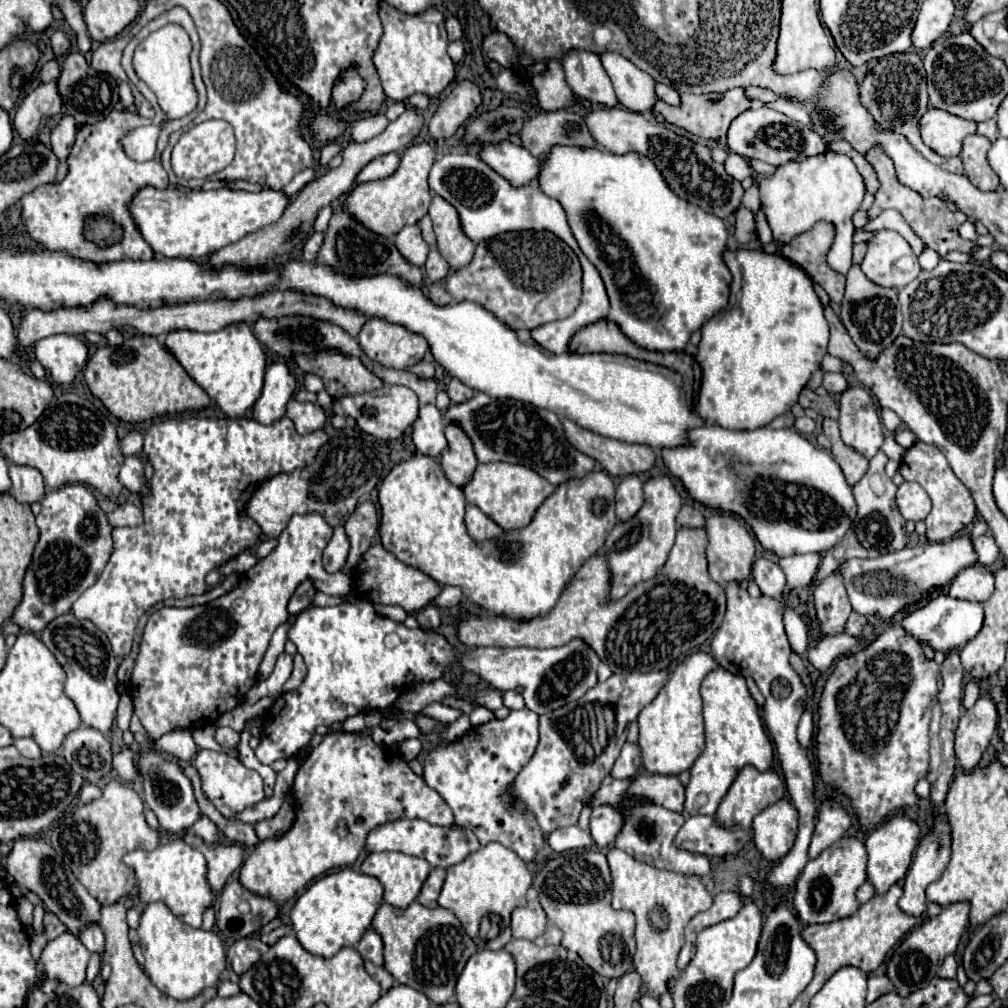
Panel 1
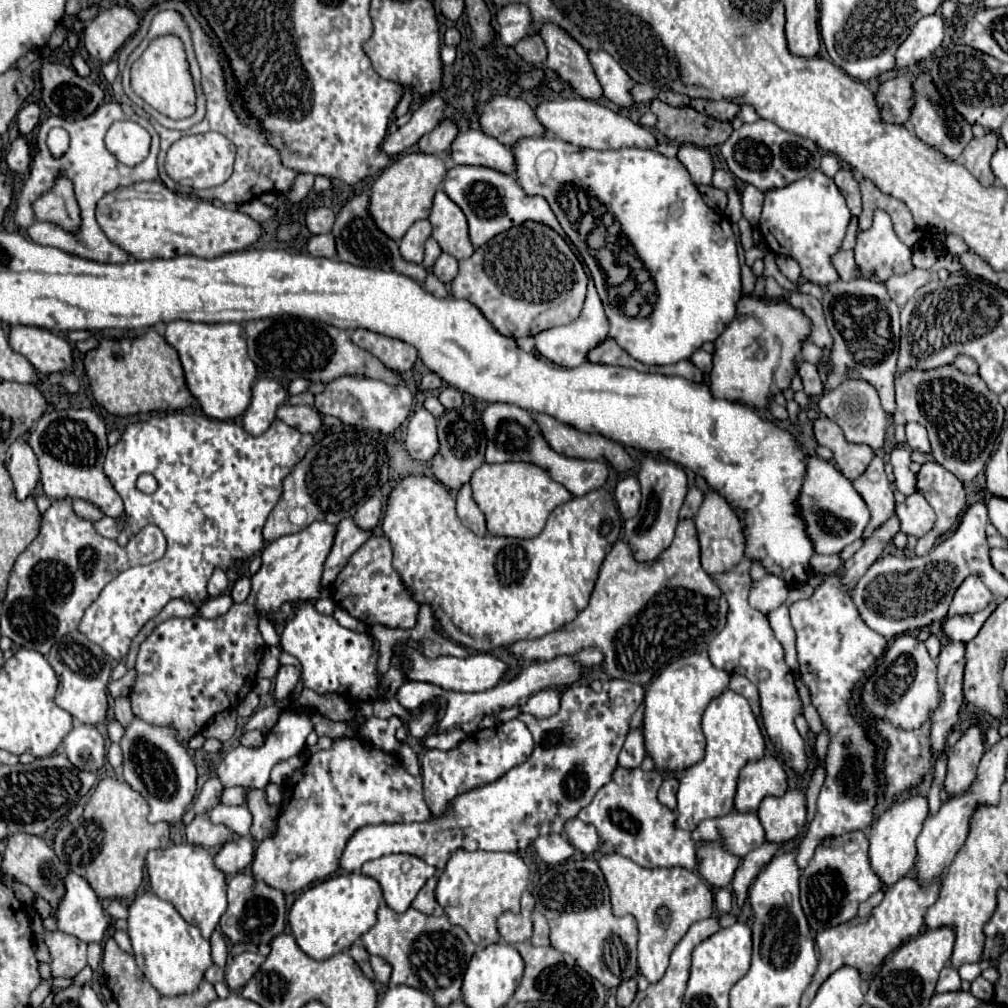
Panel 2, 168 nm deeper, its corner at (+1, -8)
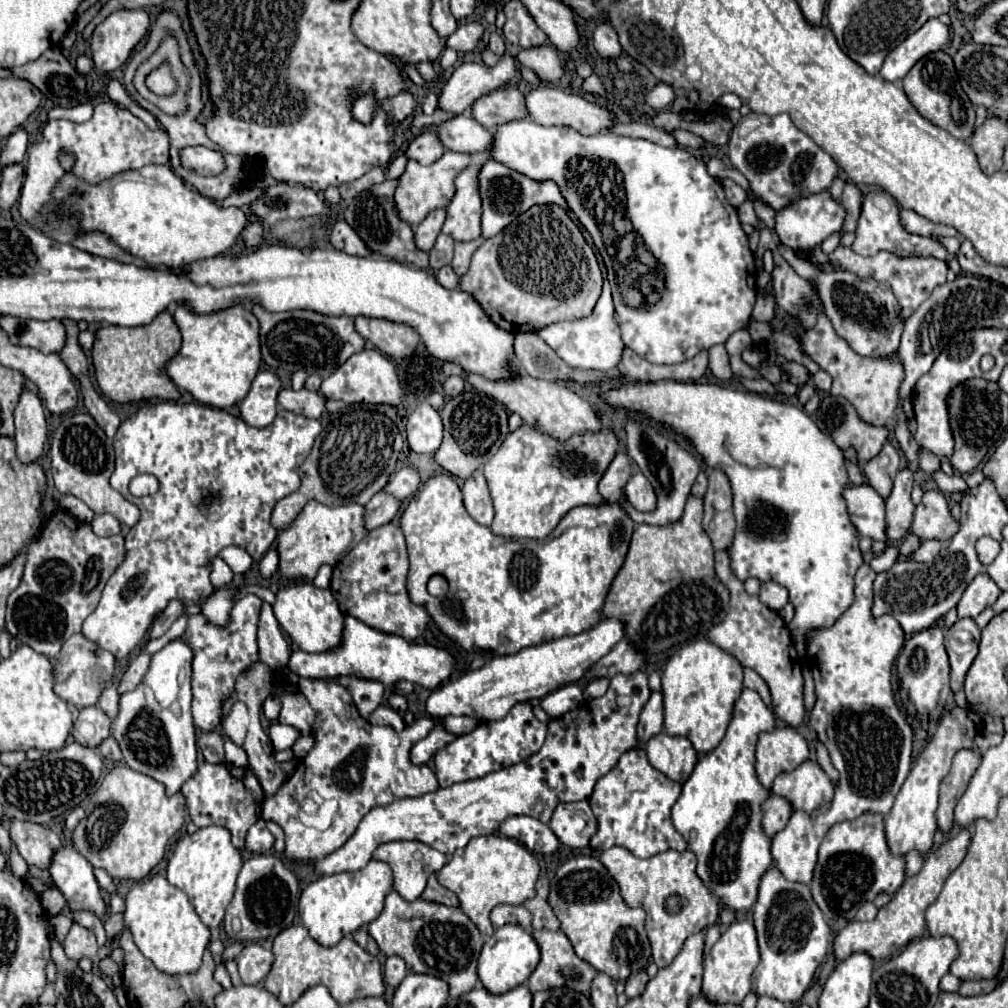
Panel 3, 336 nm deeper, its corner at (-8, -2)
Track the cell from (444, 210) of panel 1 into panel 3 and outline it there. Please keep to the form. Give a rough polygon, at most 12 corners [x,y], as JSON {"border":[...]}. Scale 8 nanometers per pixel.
{"border":[[482,153],[456,177],[442,233],[454,241],[480,237]]}

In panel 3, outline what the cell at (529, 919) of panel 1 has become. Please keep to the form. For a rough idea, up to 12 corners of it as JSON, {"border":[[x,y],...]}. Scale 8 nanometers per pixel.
{"border":[[496,905],[490,913],[494,929],[516,921],[530,931],[532,913],[524,905]]}

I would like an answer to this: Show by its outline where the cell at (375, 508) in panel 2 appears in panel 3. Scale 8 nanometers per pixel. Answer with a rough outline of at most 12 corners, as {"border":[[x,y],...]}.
{"border":[[414,467],[396,471],[388,493],[400,497],[414,495],[420,487],[420,473]]}

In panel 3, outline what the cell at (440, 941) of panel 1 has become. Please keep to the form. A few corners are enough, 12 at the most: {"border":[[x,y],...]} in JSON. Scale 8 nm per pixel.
{"border":[[396,891],[368,923],[386,957],[478,985],[484,937],[460,907]]}

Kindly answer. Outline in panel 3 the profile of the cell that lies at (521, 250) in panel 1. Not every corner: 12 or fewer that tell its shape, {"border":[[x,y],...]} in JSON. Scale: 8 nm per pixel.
{"border":[[560,205],[486,239],[460,289],[510,333],[588,317],[602,273]]}

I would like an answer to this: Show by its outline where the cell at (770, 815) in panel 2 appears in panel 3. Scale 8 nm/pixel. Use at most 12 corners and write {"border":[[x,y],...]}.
{"border":[[816,761],[774,779],[772,793],[812,813],[834,787]]}

